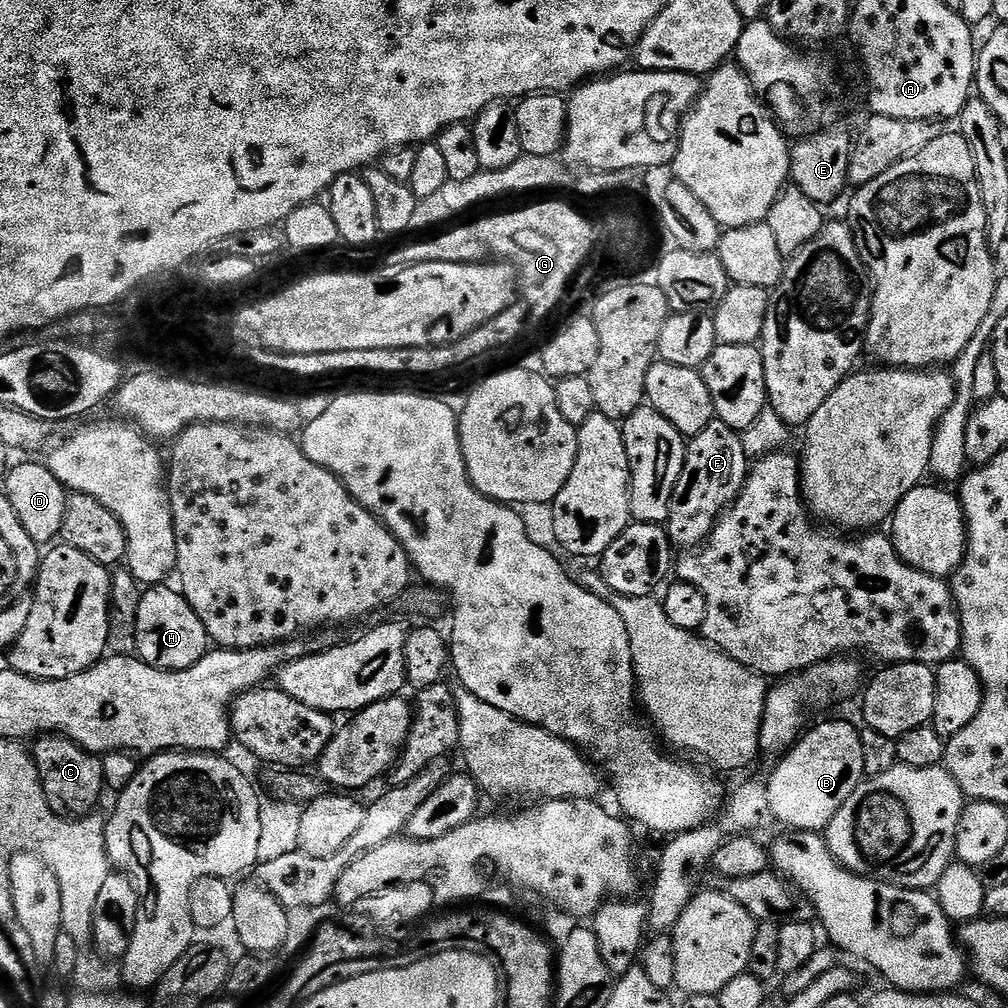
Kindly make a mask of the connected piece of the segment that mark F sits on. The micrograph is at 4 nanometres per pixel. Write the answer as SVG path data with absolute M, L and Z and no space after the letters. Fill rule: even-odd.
M714 418L710 426L702 430L702 434L687 441L682 474L674 486L666 521L668 538L677 549L692 550L703 545L715 528L716 521L744 489L750 471L750 459L740 440L743 440L741 433Z

